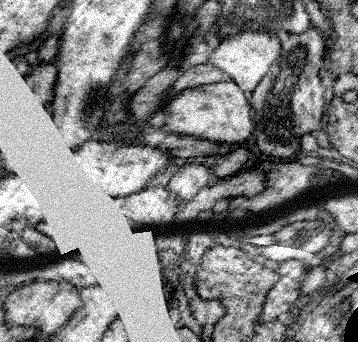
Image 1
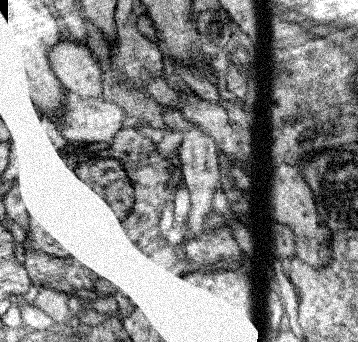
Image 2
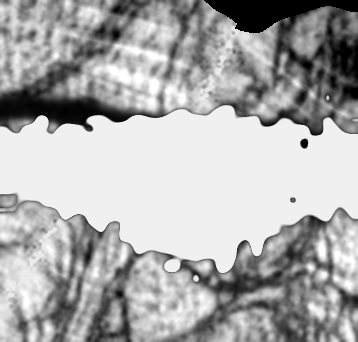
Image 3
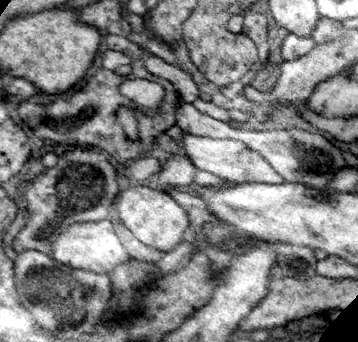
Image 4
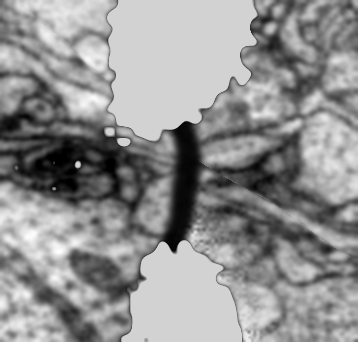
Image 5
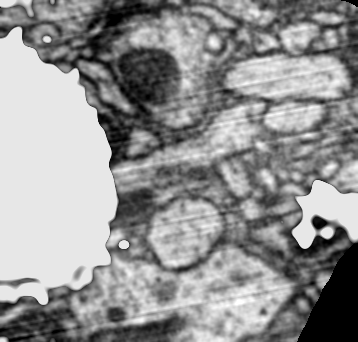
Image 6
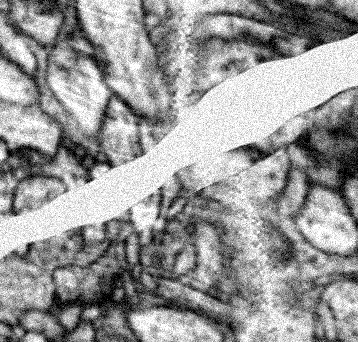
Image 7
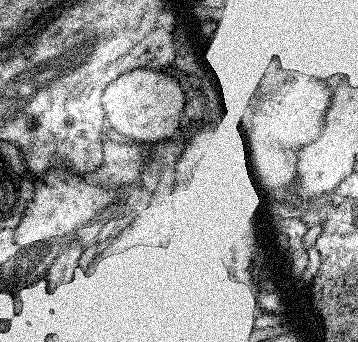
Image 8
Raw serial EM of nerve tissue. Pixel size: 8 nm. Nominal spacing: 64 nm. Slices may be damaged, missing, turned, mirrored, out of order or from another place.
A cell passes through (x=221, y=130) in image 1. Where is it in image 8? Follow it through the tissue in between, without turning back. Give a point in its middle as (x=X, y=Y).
(x=142, y=103)

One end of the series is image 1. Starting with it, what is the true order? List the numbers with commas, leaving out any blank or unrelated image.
1, 4, 7, 2, 5, 3, 8, 6

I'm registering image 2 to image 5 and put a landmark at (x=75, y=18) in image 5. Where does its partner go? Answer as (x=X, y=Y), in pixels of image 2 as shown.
(x=44, y=51)

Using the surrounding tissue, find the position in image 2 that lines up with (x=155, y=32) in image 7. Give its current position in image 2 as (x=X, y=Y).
(x=206, y=11)

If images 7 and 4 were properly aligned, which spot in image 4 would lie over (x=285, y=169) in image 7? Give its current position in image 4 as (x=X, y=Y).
(x=145, y=242)

